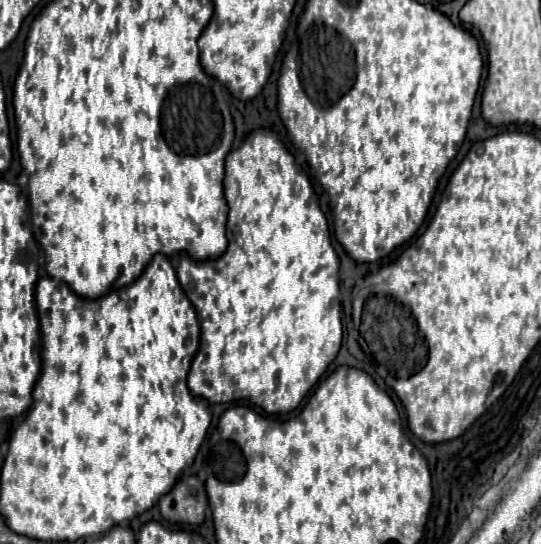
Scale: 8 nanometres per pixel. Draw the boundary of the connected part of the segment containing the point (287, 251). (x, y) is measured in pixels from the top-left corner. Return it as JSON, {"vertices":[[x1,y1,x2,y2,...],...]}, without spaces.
{"vertices":[[256,130,240,148,226,156,224,196,230,208,228,250,210,264,182,256,176,270,202,328,200,350,188,374,188,388,196,398,206,398,210,404,246,400,268,414,288,414,300,406,302,398,320,380,340,350,340,262,330,242,326,216,312,194,310,180,296,168,292,154,276,134]]}

